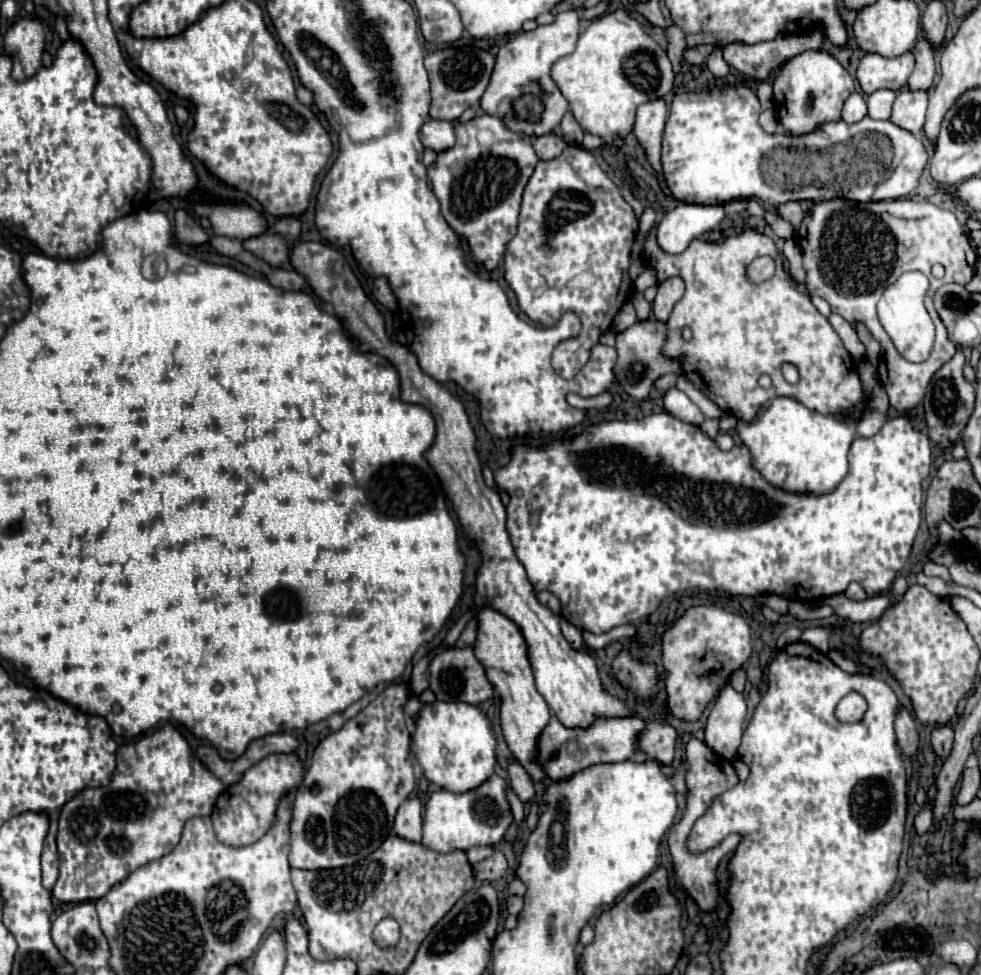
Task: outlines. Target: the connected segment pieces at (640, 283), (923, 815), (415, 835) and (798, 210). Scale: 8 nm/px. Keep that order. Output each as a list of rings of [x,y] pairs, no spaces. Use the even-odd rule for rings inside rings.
[[[646,268],[638,278],[636,278],[636,290],[646,290],[646,288],[650,288],[650,286],[656,286],[658,284],[658,278],[656,278],[656,272],[654,272],[654,268]]]
[[[934,786],[930,788],[928,792],[930,796],[930,802],[928,802],[928,808],[922,808],[922,812],[914,818],[914,828],[916,828],[916,834],[926,834],[930,828],[932,828],[932,800],[934,800]]]
[[[410,798],[400,804],[394,822],[394,832],[410,842],[422,840],[422,802],[418,798]]]
[[[798,202],[780,204],[780,206],[776,208],[776,212],[778,212],[782,218],[786,218],[786,220],[794,226],[794,230],[798,228],[798,224],[802,222],[802,216],[804,216],[804,210],[802,210],[802,206],[800,206]]]

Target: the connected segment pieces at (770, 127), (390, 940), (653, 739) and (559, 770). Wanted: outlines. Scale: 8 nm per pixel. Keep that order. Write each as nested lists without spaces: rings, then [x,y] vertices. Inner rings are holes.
[[[764,110],[764,112],[760,114],[760,126],[762,126],[764,132],[774,134],[776,124],[778,124],[778,120],[776,120],[776,112],[774,112],[774,110]]]
[[[384,918],[374,930],[374,940],[384,948],[394,946],[398,938],[400,938],[400,928],[398,928],[398,922],[392,918]]]
[[[646,720],[646,732],[642,732],[642,740],[638,740],[636,748],[646,756],[646,760],[654,760],[662,766],[672,766],[674,746],[676,746],[676,730],[670,724]]]
[[[638,716],[632,718],[610,718],[602,720],[598,718],[590,728],[586,730],[570,730],[564,728],[556,718],[550,720],[546,730],[540,736],[540,754],[538,762],[544,766],[548,778],[552,782],[568,780],[570,776],[604,762],[622,762],[622,760],[642,760],[642,754],[636,754],[634,744],[638,734],[644,730],[644,722]]]

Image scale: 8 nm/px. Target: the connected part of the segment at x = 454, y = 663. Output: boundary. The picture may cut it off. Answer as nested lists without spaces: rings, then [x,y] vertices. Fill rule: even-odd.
[[[472,646],[444,650],[430,662],[428,674],[430,674],[430,690],[436,694],[436,700],[480,704],[494,696],[494,686],[490,684],[486,670],[482,668],[482,662],[476,658]]]

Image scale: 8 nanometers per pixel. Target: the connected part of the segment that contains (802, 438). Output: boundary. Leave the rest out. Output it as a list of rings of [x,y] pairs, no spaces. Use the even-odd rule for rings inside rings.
[[[778,396],[766,404],[756,420],[738,422],[736,432],[754,456],[754,466],[762,476],[788,492],[826,494],[832,492],[848,472],[848,450],[856,438],[856,416],[824,416],[808,410],[792,396]]]

